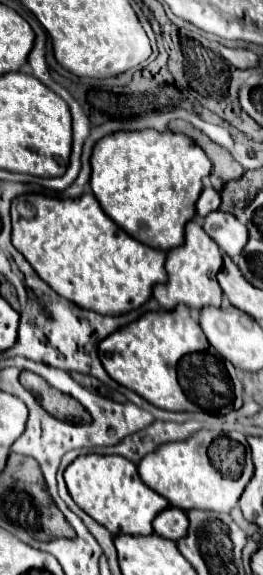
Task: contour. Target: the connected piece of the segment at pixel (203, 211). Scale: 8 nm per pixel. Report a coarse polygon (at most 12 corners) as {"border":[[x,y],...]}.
{"border":[[205,181],[197,201],[197,219],[221,205],[221,195]]}

